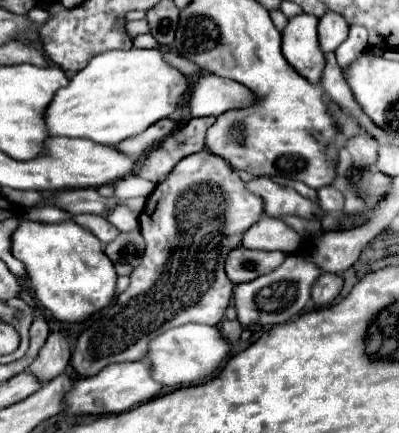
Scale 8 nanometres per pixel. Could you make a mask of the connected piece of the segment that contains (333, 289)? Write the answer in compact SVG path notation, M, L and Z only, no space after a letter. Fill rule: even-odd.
M323 272L321 278L317 278L317 282L313 284L311 290L311 298L315 302L315 306L329 306L341 292L343 288L343 278L339 274L327 274Z

